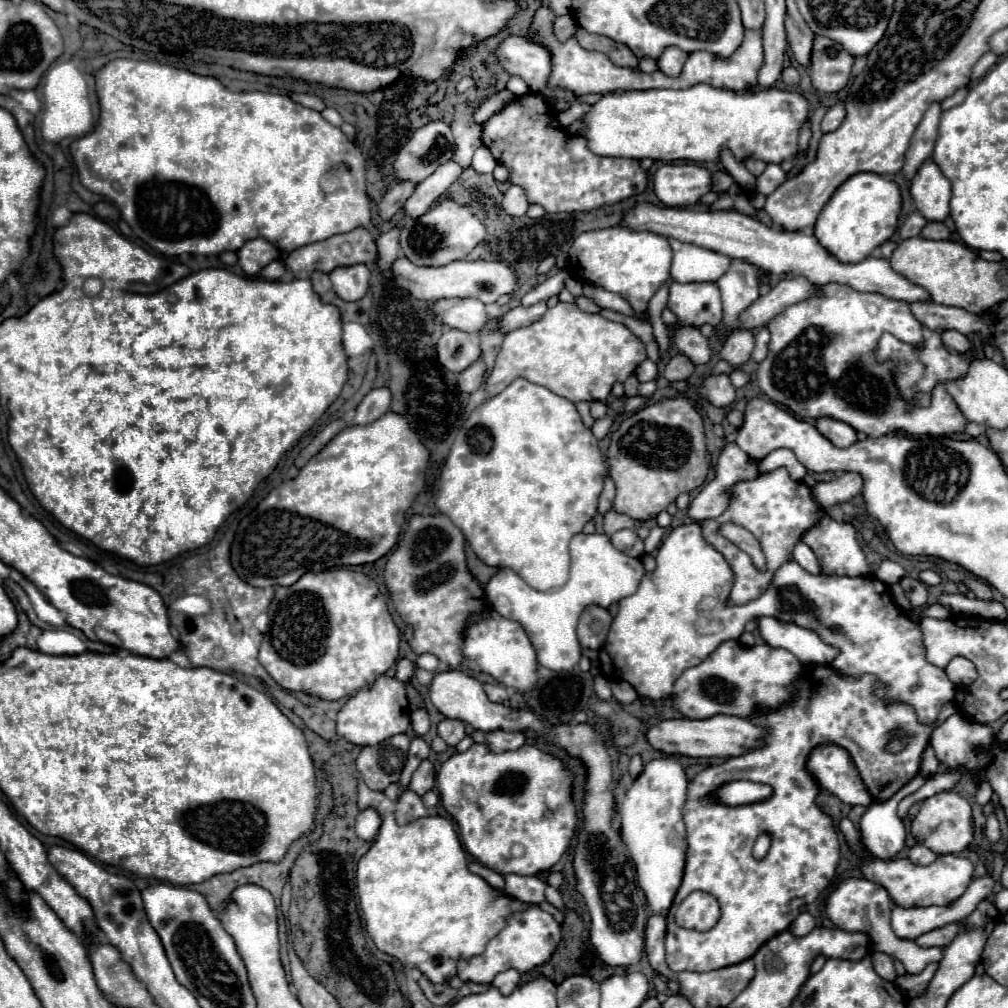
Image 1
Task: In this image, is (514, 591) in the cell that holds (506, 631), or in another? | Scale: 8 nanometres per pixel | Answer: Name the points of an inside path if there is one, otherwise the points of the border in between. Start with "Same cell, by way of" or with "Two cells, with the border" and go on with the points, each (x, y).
Two cells, with the border (492, 609), (503, 618), (515, 621), (518, 625), (522, 626), (535, 649), (538, 665)

